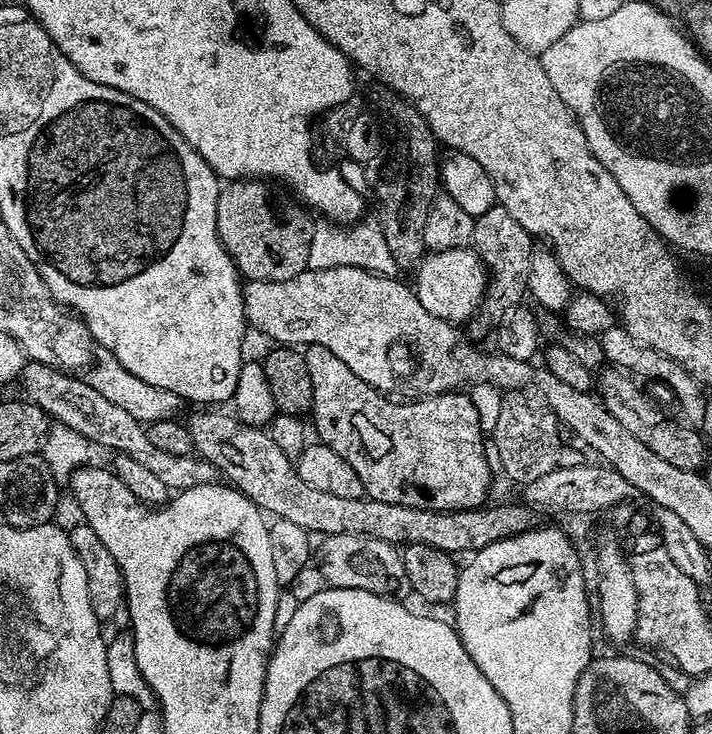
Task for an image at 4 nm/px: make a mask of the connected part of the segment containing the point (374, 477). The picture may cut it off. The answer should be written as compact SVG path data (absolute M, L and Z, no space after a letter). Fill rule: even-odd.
M307 345L303 349L306 358L306 370L310 370L310 382L314 382L314 402L310 413L310 424L316 427L319 443L330 446L330 450L337 452L340 457L346 458L346 462L350 462L350 466L354 469L354 474L358 474L358 478L362 478L362 486L364 487L364 495L370 500L378 502L394 502L398 506L410 506L418 510L434 510L435 512L457 512L463 508L481 507L488 499L488 487L492 484L492 468L488 465L488 456L484 453L484 440L486 444L486 433L482 426L479 425L478 413L475 409L471 398L463 391L443 392L437 396L426 396L423 398L413 399L411 402L401 402L396 398L389 398L383 392L377 392L376 389L369 386L366 382L362 382L362 378L358 378L358 374L354 374L354 370L350 370L350 366L346 366L346 362L342 362L342 358L338 358L338 354L330 354L330 350L326 350L326 346Z

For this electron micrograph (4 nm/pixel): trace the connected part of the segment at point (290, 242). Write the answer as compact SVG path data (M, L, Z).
M229 180L221 187L218 194L216 203L218 238L245 281L282 282L286 278L294 278L298 274L309 271L310 238L314 227L314 220L311 218L313 217L303 207L300 207L301 209L275 208L271 198L268 197L268 187L267 183L259 180Z

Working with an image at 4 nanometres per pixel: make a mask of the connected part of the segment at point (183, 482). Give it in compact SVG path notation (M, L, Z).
M33 360L25 363L18 377L18 384L24 387L23 395L37 404L55 423L70 426L70 430L78 430L78 434L86 437L93 446L101 444L104 448L113 448L113 453L129 455L146 466L170 490L192 488L195 484L211 484L217 479L216 468L208 460L201 460L195 454L183 456L165 454L163 450L157 450L150 443L145 425L130 418L126 410L102 398L102 394L98 394L98 390L94 390L94 386L90 386L87 379L80 377L79 380L78 377L80 376Z

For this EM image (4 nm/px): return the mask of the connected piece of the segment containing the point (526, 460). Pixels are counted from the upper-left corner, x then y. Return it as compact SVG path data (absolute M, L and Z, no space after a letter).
M521 393L508 394L503 397L500 415L495 430L490 434L494 450L503 472L518 486L542 478L558 466L559 450L562 441L558 430L560 423L556 416L541 410L522 400Z

